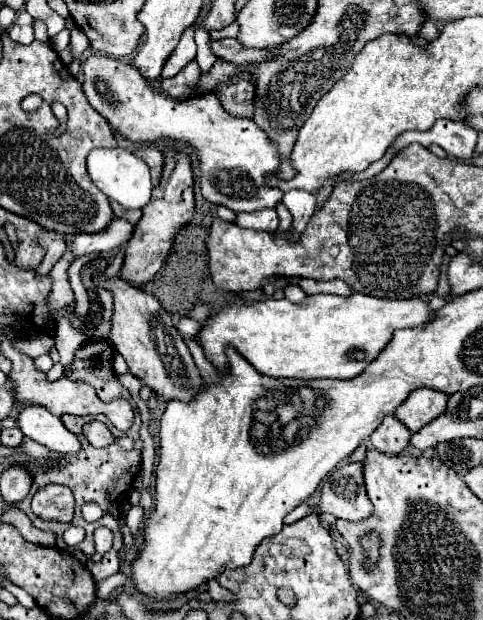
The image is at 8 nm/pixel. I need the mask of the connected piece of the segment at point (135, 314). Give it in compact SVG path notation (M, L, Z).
M96 274L100 282L112 292L114 298L114 316L110 346L120 352L128 364L128 372L142 380L162 402L182 400L192 402L198 392L204 388L204 380L198 374L198 368L190 356L188 346L174 328L170 314L158 304L158 300L146 294L142 288L130 286L122 278L106 280L102 274Z

